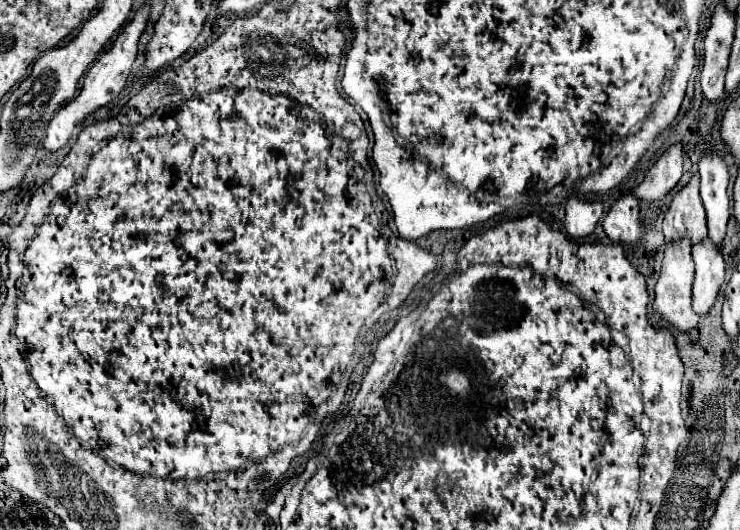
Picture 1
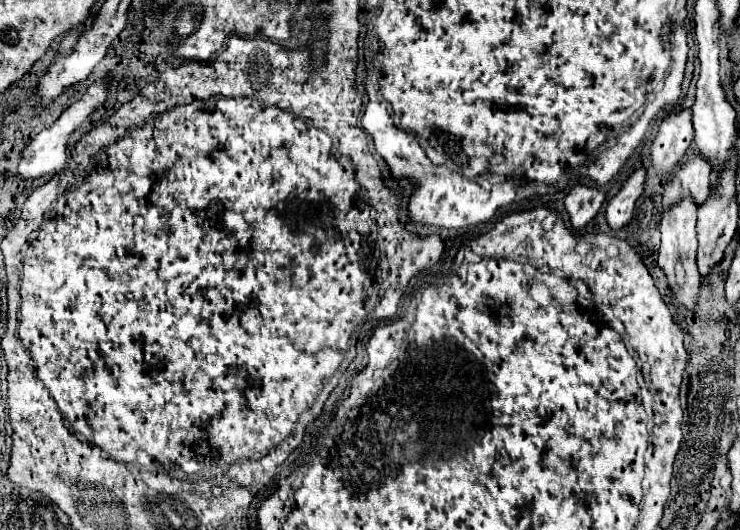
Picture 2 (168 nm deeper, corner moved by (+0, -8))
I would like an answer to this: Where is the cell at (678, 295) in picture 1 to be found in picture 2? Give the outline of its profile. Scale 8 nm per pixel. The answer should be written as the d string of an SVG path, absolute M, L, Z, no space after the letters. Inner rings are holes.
M685 198L671 210L665 210L661 220L661 248L657 260L659 268L665 272L673 300L685 306L689 312L695 312L699 300L699 286L701 286L701 274L697 272L695 266L695 250L697 250L695 222L697 222L697 208L691 198Z

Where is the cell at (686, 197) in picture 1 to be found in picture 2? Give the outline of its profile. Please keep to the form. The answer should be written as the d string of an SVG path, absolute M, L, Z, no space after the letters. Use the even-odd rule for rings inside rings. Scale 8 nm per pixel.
M695 152L691 160L679 168L671 182L665 186L663 194L663 208L671 208L677 200L683 200L685 196L693 196L693 202L701 206L705 198L709 198L711 192L711 166Z

